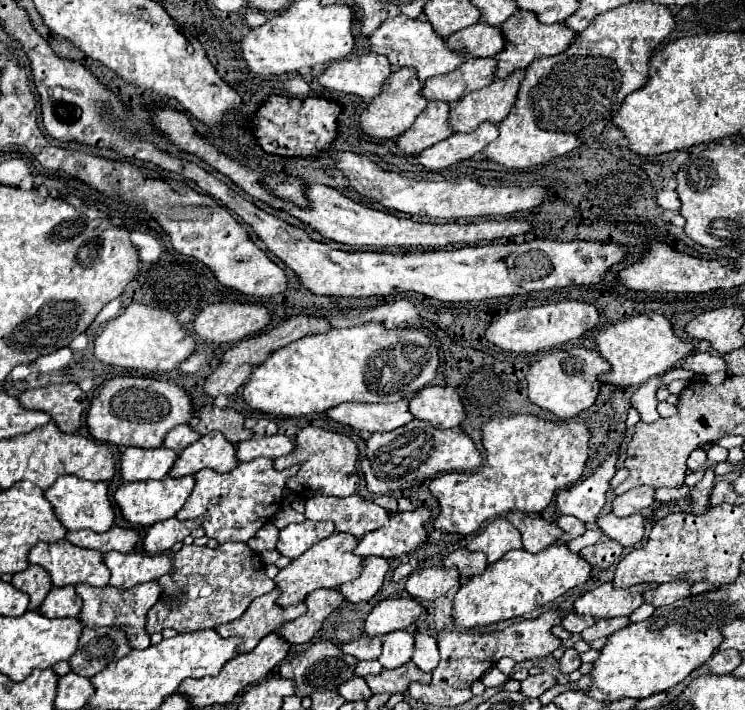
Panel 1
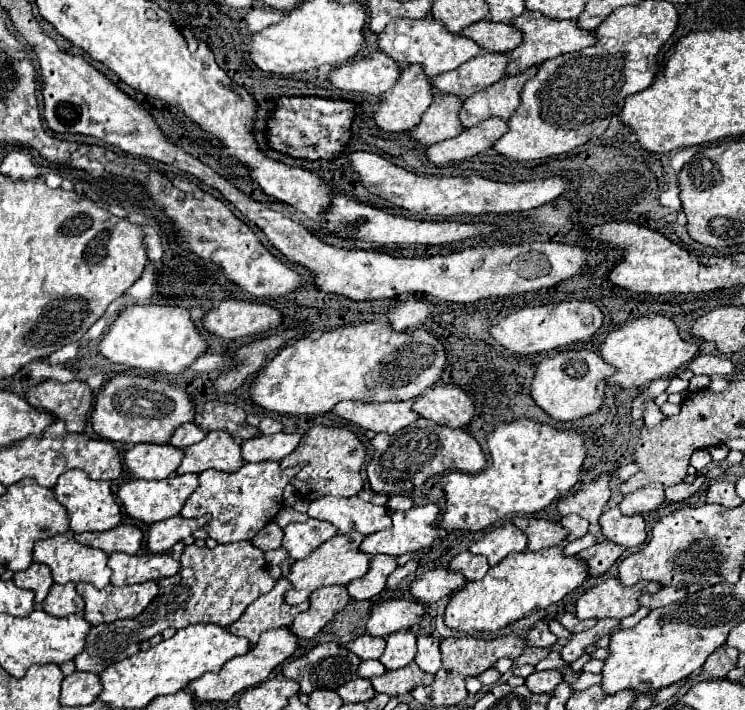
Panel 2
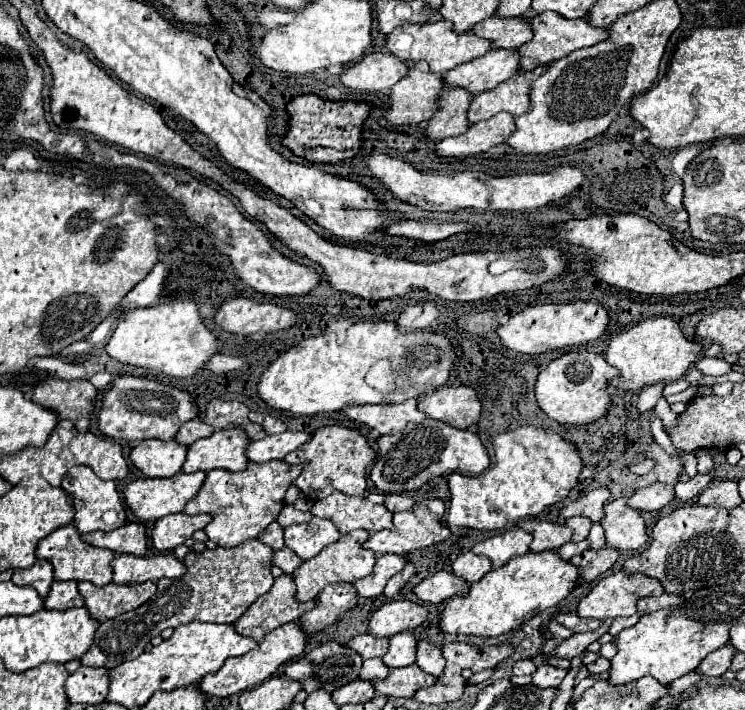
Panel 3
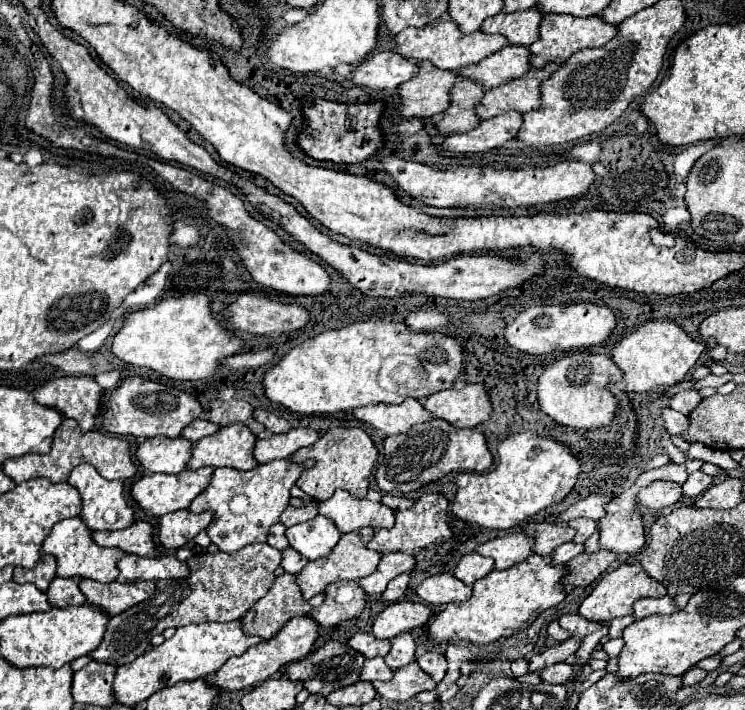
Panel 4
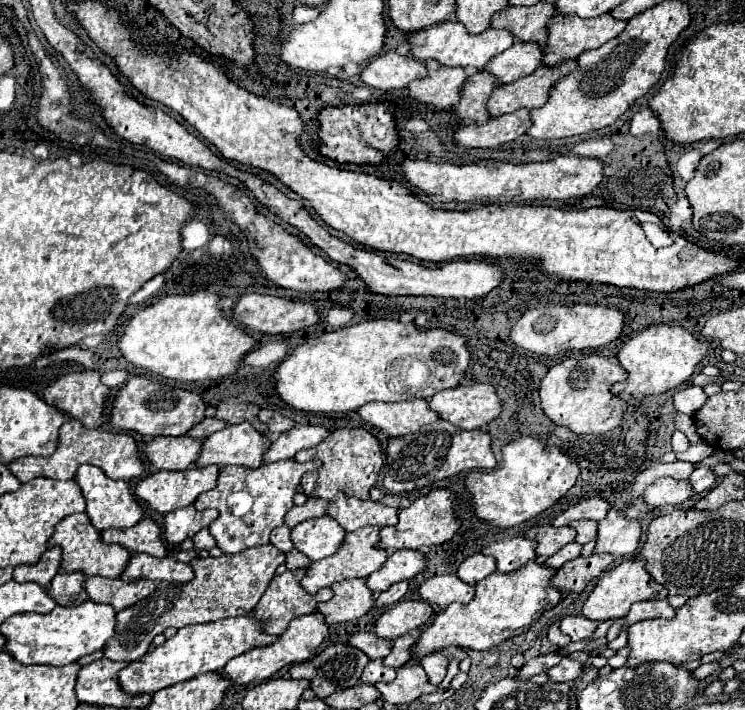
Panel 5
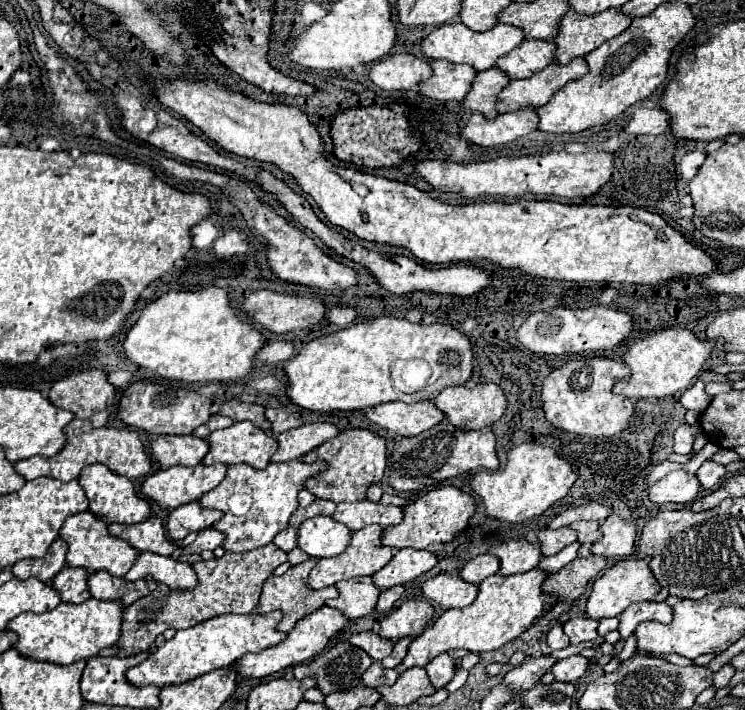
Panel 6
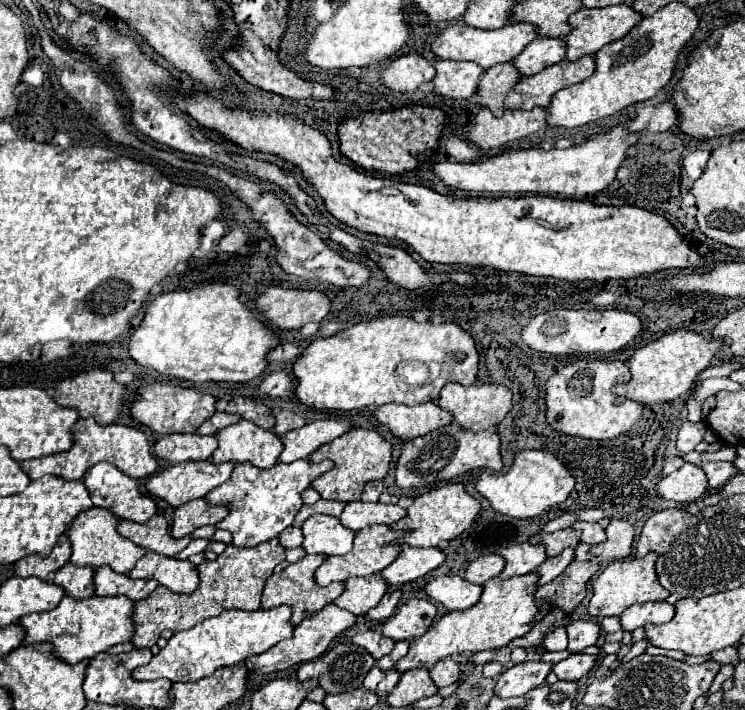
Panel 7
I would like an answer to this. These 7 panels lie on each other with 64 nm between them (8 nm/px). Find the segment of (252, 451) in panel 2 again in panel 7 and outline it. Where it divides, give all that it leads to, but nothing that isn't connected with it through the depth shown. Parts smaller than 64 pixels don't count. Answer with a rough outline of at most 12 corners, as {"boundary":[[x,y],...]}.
{"boundary":[[316,420],[280,436],[278,462],[294,462],[350,428],[344,420]]}

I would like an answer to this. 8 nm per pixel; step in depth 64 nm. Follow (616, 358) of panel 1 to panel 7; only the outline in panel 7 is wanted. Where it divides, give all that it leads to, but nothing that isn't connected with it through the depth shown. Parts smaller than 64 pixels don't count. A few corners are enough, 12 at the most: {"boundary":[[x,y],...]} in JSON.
{"boundary":[[672,330],[628,360],[614,392],[638,404],[692,390],[722,346]]}

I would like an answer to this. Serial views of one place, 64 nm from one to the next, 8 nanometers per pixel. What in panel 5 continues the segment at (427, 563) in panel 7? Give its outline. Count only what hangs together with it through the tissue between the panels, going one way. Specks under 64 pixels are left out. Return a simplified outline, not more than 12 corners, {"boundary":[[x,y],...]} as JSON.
{"boundary":[[396,550],[366,578],[372,592],[410,580],[428,560],[416,550]]}

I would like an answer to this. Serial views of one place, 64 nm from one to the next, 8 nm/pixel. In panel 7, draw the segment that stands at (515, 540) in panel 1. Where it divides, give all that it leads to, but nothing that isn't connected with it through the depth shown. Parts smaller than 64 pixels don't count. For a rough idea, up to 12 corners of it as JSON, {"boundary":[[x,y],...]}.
{"boundary":[[542,544],[500,548],[500,578],[528,574],[546,558]]}

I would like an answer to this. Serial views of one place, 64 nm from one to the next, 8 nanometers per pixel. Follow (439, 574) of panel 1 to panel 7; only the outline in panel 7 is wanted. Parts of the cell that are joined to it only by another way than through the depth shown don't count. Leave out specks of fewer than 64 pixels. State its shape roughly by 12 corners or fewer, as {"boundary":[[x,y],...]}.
{"boundary":[[438,576],[424,592],[446,610],[472,608],[482,588]]}

